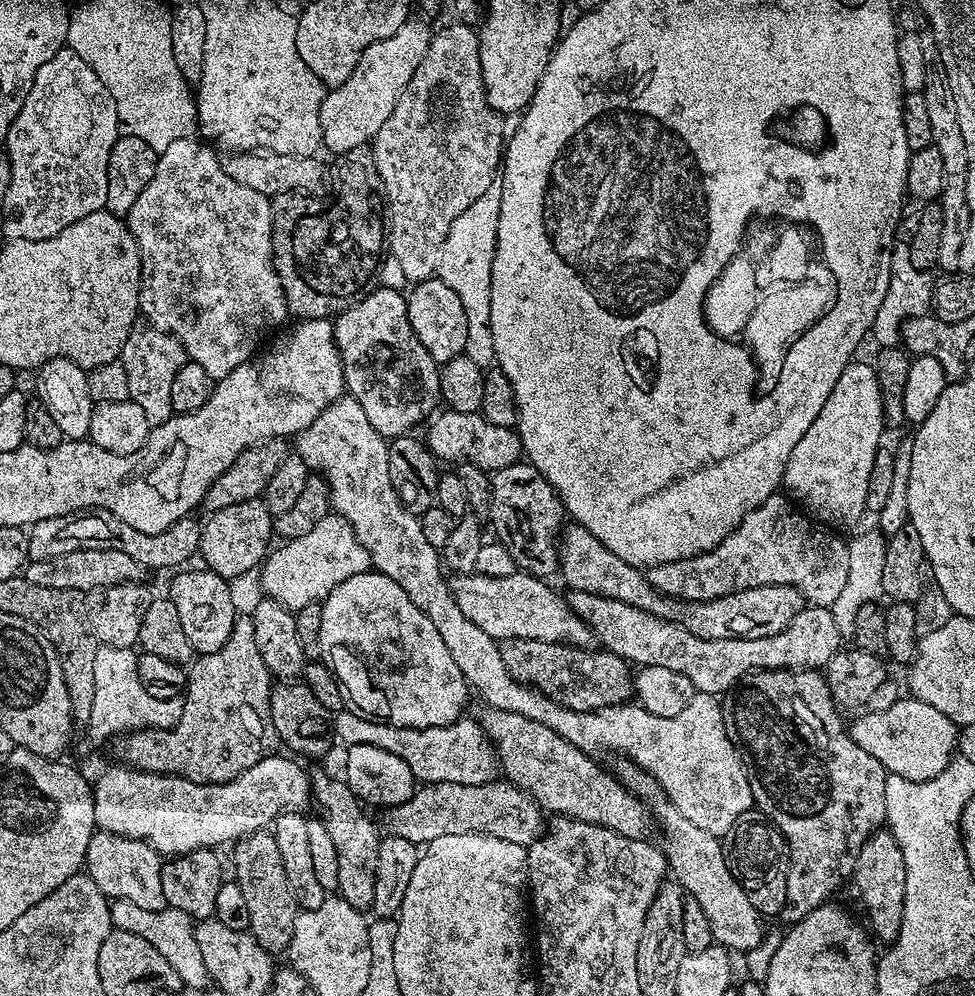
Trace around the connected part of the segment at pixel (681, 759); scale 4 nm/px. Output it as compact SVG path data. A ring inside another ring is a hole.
M351 394L338 397L326 410L322 410L322 414L318 414L318 418L314 418L310 426L306 426L306 430L297 432L294 437L295 455L301 456L309 470L323 476L328 483L332 499L331 511L350 522L358 542L362 542L362 546L366 546L372 556L372 568L386 574L386 578L398 582L398 586L402 586L402 590L410 594L410 602L414 602L414 606L418 606L418 610L422 610L422 614L426 614L430 622L434 622L442 642L446 642L446 650L450 650L458 670L462 670L465 680L468 681L469 689L474 690L475 695L477 692L482 696L485 705L491 708L510 710L510 714L522 714L522 718L530 718L534 722L542 722L542 726L550 726L550 730L566 738L566 742L578 746L578 750L596 754L599 748L613 748L616 752L625 752L632 756L631 763L649 772L658 781L665 796L674 802L674 806L678 806L678 810L682 810L685 818L690 818L690 822L694 822L694 826L699 826L701 830L720 836L720 812L731 810L732 792L750 793L748 769L735 742L726 734L721 701L714 696L697 694L679 714L674 714L674 718L658 718L632 702L616 704L613 708L599 708L597 712L579 712L563 708L535 688L519 684L510 674L510 670L506 670L506 662L502 662L498 641L486 634L486 630L478 630L478 626L474 626L474 622L470 622L466 614L462 614L462 610L458 608L458 602L442 567L441 553L430 546L430 542L426 542L419 519L402 506L390 478L388 445L389 441L380 436L374 426L370 426L362 406L358 406Z

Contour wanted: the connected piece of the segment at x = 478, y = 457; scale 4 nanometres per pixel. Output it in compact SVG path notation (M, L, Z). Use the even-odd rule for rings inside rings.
M451 410L442 412L427 425L429 428L426 443L437 461L453 460L453 465L456 466L473 464L489 474L506 470L506 466L521 463L524 447L520 441L520 434L515 428L494 426L494 422L490 422L479 412L453 412Z

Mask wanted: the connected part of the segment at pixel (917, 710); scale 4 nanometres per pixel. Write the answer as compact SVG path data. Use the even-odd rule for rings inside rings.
M915 698L907 699L898 699L888 710L865 711L853 724L851 721L850 731L854 742L858 742L866 754L882 762L885 772L914 782L926 782L942 774L957 755L958 725L946 718L942 710L934 710L934 706L926 706L926 702Z

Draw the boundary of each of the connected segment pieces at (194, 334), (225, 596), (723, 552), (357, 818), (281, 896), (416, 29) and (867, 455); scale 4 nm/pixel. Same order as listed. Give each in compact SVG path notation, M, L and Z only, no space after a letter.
M196 138L170 142L170 146L166 146L166 150L157 155L154 178L150 178L150 182L146 182L146 190L138 194L138 202L134 202L134 206L128 212L126 223L128 233L132 235L134 242L138 242L140 251L140 312L143 319L159 332L167 332L173 336L183 346L187 359L202 366L202 370L206 370L206 374L210 374L214 382L226 378L226 374L230 374L234 366L242 366L242 362L253 359L254 353L265 343L264 335L272 331L275 333L281 327L279 324L284 319L289 319L286 294L282 290L282 282L272 261L271 199L258 194L258 190L250 190L250 186L242 186L242 182L234 182L234 178L226 174L221 157L216 157L206 145L199 144Z
M197 566L193 572L184 572L188 570L180 570L175 573L176 576L172 580L166 592L167 599L174 602L174 607L178 610L178 618L182 621L182 631L186 633L186 638L190 638L190 646L193 653L205 656L214 650L222 650L222 646L226 646L226 640L230 638L230 634L234 630L234 624L238 615L236 604L232 601L232 592L229 581L223 580L218 574L208 571L203 566Z
M777 494L766 498L762 506L746 514L746 518L726 539L718 542L718 546L685 560L654 566L647 569L646 575L658 591L665 592L667 596L676 596L679 600L713 600L763 584L785 584L799 590L809 605L830 606L845 589L846 578L849 577L848 545L831 534L836 535L827 527L809 519L787 495Z
M312 772L310 776L310 792L320 803L322 819L326 830L330 830L330 838L334 842L334 850L338 854L338 886L336 892L350 906L361 910L371 909L374 902L374 884L378 870L378 850L381 833L376 833L376 824L367 816L365 805L360 797L352 793L352 787L343 779L331 780L324 772Z
M271 831L255 832L235 841L232 852L232 864L236 867L234 879L242 886L246 897L246 907L250 909L250 926L248 931L267 952L273 954L287 953L294 938L294 922L298 905L290 882L286 882L286 866L282 854L278 851L278 842Z
M410 18L390 38L382 38L370 46L358 58L358 66L354 66L354 74L342 82L342 86L331 89L325 95L320 111L322 122L322 144L326 149L343 154L355 148L371 145L376 139L378 130L390 118L390 110L398 102L402 90L414 78L414 70L422 58L426 58L426 50L430 46L434 32L428 29L429 21L424 18Z
M871 363L848 364L846 370L842 370L842 378L834 382L834 390L830 390L830 398L826 398L822 414L818 414L810 430L802 434L798 446L790 450L790 462L786 462L784 471L783 491L821 525L833 529L854 527L866 516L866 489L870 486L870 470L874 470L874 458L882 448L880 435L885 435L885 432L882 390L878 386L875 367Z

